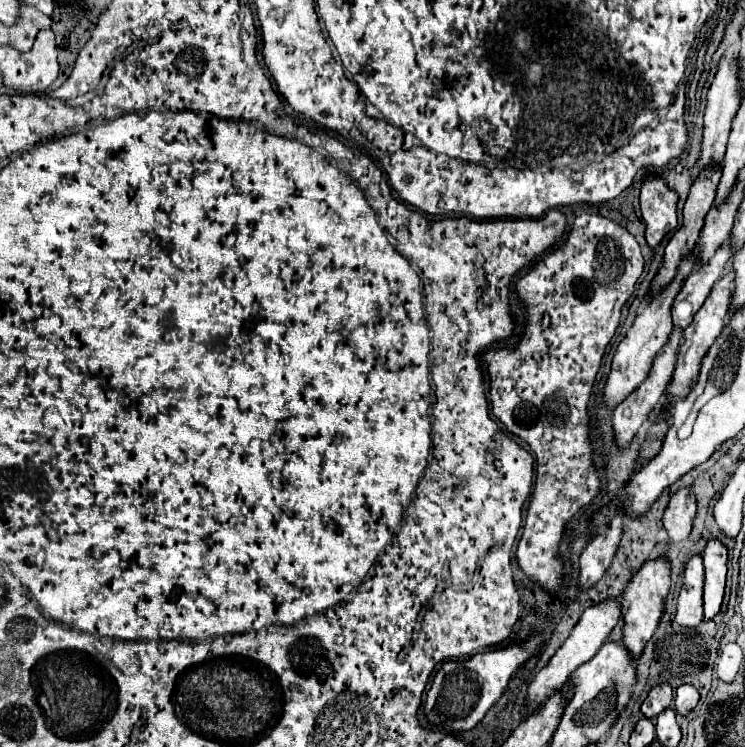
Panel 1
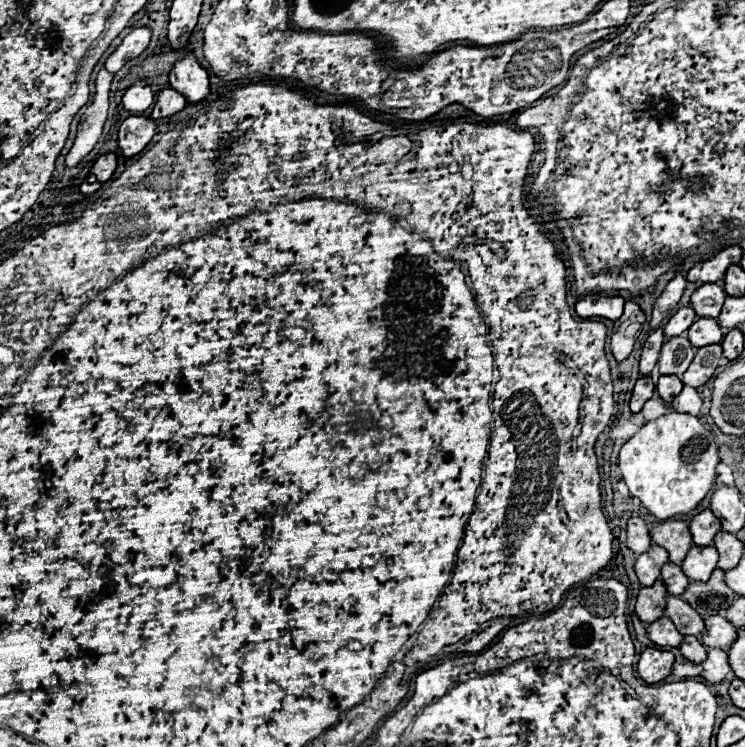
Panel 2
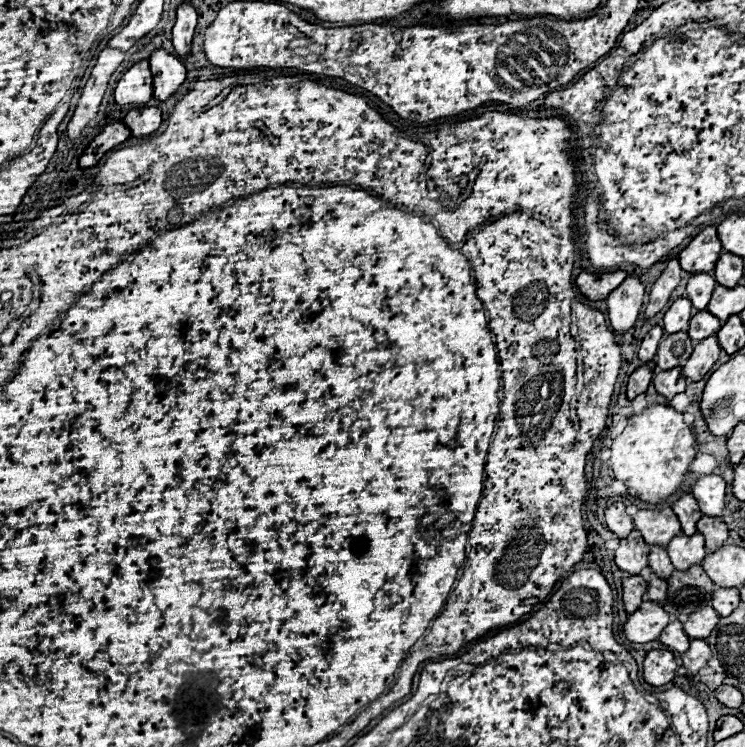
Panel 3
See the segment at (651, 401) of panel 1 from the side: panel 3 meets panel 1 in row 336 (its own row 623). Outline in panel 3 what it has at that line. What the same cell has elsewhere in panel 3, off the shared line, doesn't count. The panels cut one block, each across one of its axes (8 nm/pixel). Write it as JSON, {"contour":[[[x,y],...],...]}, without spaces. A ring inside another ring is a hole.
{"contour":[[[672,620],[668,626],[666,626],[666,630],[658,636],[658,640],[662,642],[662,644],[666,644],[666,646],[670,646],[672,650],[676,650],[676,652],[684,652],[684,650],[688,650],[688,642],[690,642],[690,638],[684,634],[684,630],[682,630],[682,622],[678,622],[678,620]]]}

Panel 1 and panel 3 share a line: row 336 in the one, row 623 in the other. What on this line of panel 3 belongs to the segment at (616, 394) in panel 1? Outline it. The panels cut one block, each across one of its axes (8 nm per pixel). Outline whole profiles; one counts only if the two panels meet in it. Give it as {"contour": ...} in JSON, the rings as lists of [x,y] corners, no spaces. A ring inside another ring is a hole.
{"contour":[[[644,600],[640,608],[628,616],[624,624],[624,634],[630,642],[646,644],[660,636],[660,632],[670,624],[668,612],[652,600]]]}

